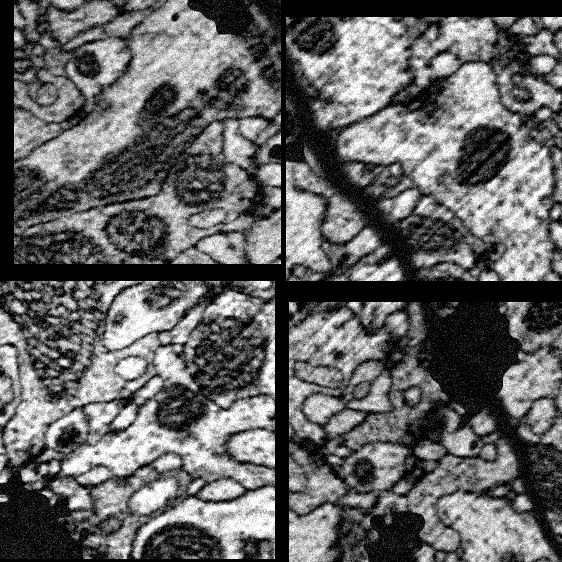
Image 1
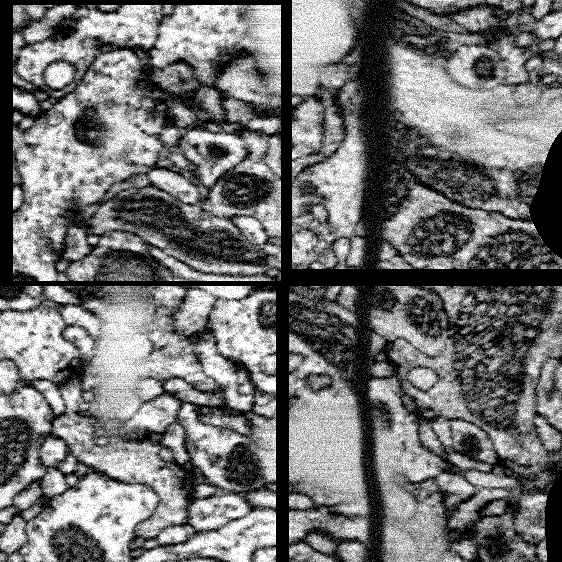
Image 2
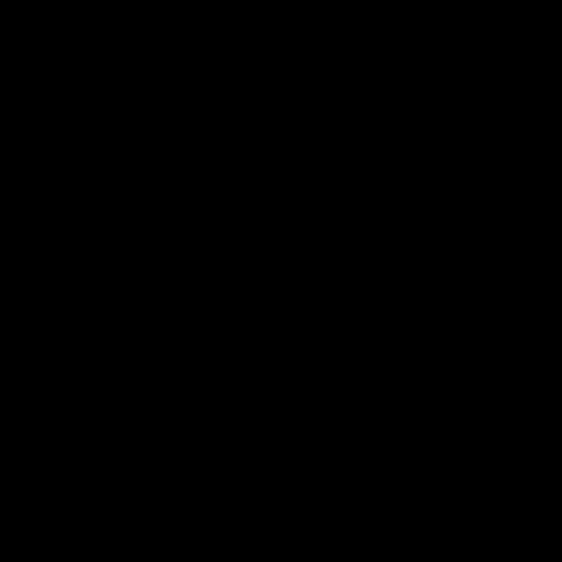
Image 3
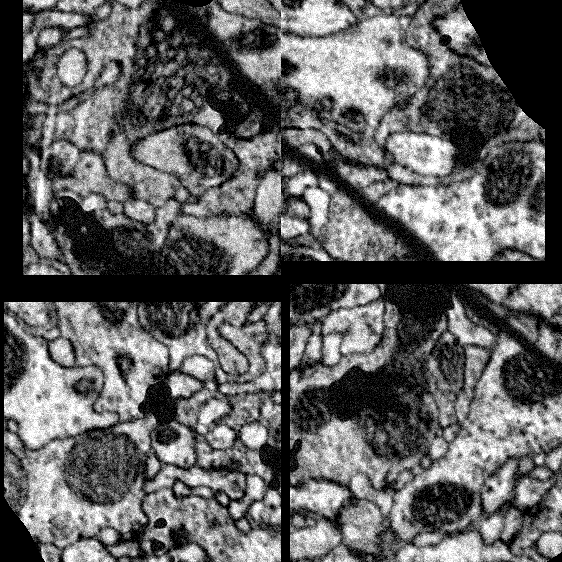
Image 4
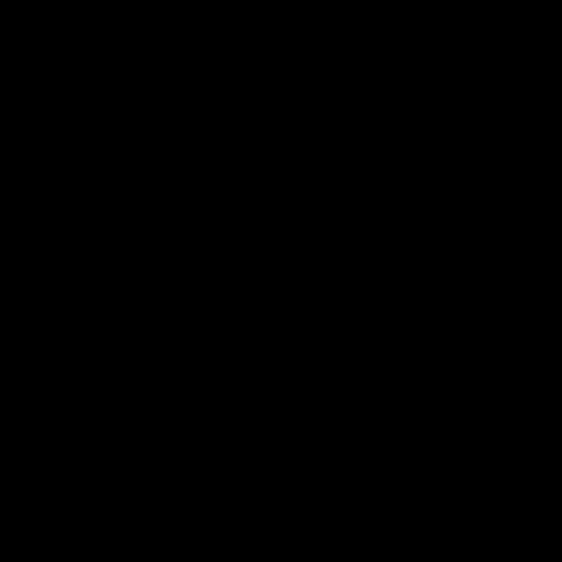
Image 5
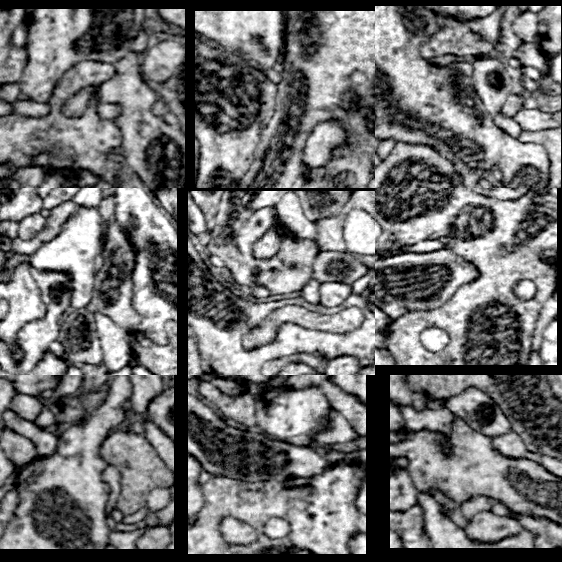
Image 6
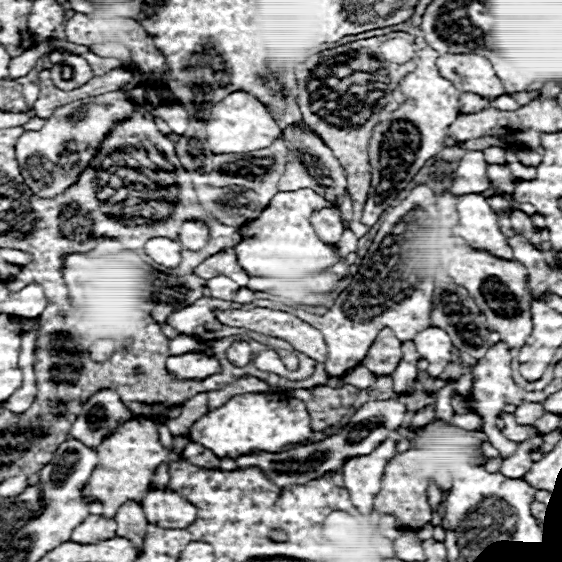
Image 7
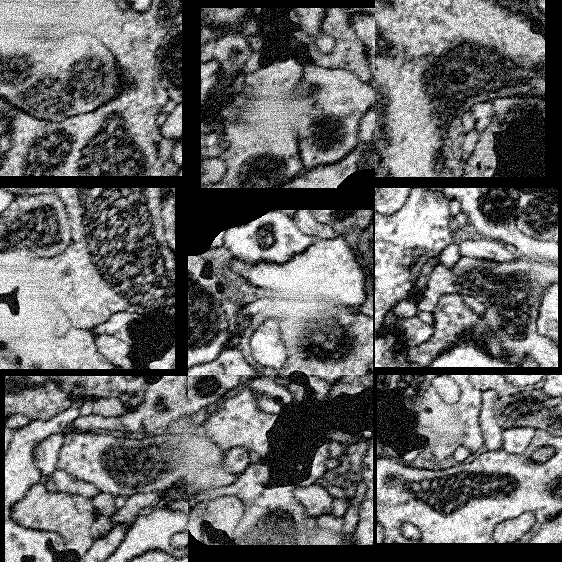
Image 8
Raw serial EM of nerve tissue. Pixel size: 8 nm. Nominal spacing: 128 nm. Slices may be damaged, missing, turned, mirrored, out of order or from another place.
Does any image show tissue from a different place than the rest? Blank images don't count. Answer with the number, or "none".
none

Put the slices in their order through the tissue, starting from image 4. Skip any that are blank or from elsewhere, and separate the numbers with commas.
4, 1, 2, 8, 6, 7

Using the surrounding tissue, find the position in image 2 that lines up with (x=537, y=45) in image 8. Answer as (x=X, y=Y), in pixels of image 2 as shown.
(x=433, y=102)

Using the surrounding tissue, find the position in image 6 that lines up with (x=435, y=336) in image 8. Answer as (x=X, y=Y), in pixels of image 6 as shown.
(x=48, y=244)

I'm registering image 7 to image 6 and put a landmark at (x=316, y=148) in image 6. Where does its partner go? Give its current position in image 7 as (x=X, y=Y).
(x=253, y=137)

